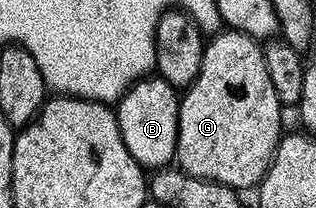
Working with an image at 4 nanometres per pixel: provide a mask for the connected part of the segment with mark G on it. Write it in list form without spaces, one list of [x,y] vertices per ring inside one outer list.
[[[219,30],[205,41],[202,49],[202,61],[200,62],[200,74],[196,74],[194,81],[190,83],[189,88],[181,93],[180,103],[178,105],[178,144],[176,153],[177,167],[188,173],[189,176],[195,176],[201,180],[211,180],[217,184],[227,184],[235,190],[242,188],[253,189],[261,184],[264,174],[274,157],[274,151],[278,149],[278,141],[284,135],[282,129],[282,112],[284,106],[276,98],[276,90],[272,87],[272,81],[268,79],[268,66],[264,66],[263,45],[257,40],[253,40],[248,34],[236,32],[233,30]]]

